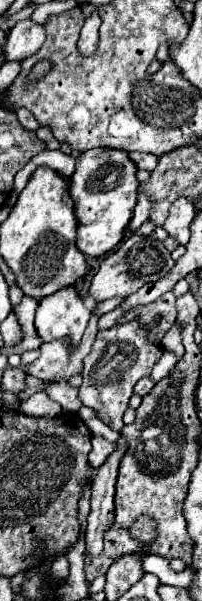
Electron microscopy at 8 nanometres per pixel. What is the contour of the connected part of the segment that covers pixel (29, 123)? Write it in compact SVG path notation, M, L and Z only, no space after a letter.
M22 107L16 110L18 121L26 130L36 131L40 124L30 111Z

